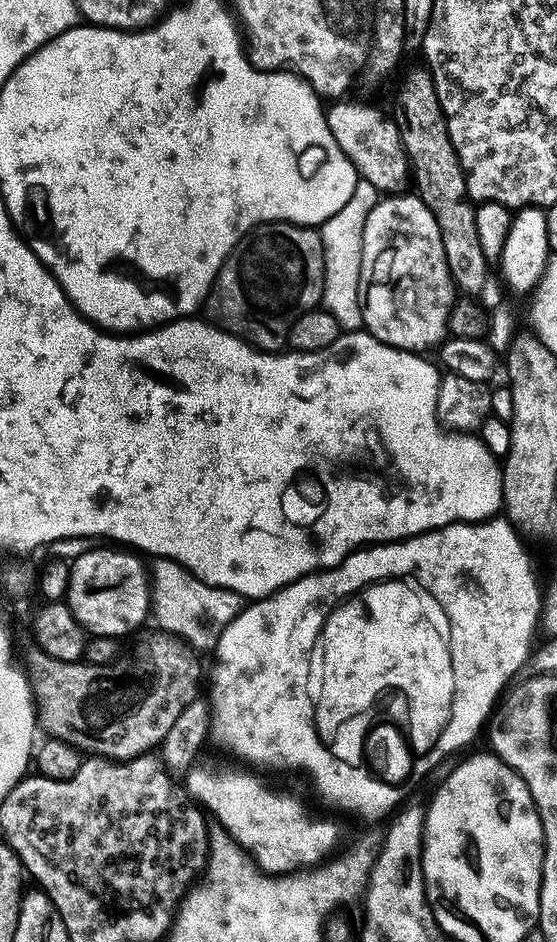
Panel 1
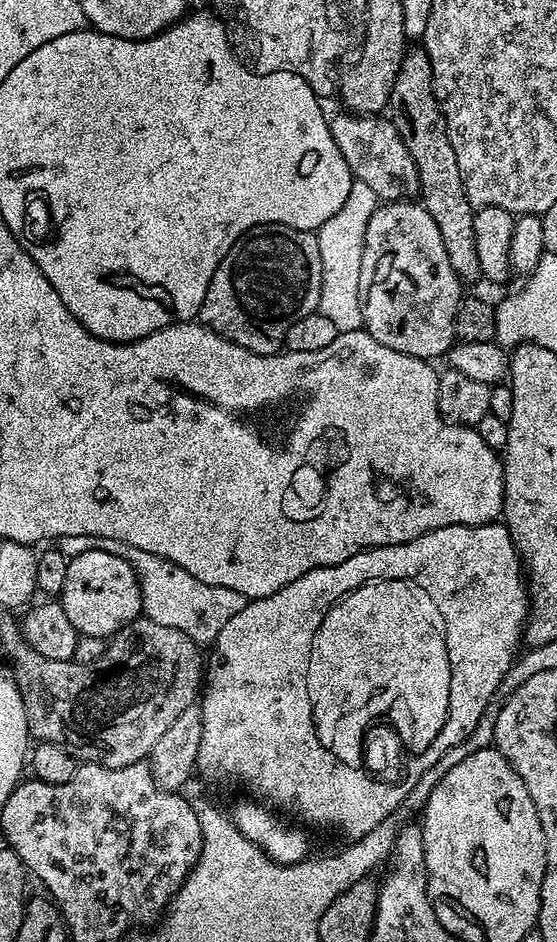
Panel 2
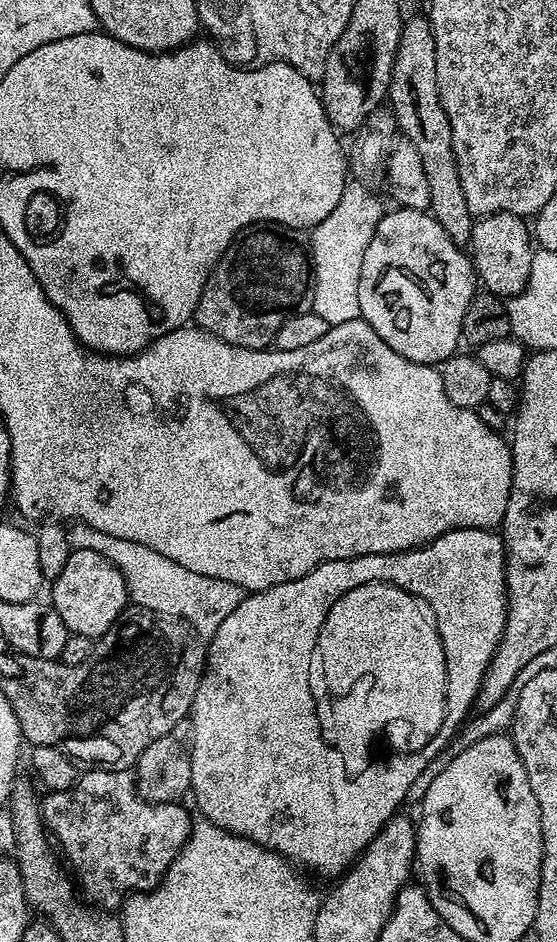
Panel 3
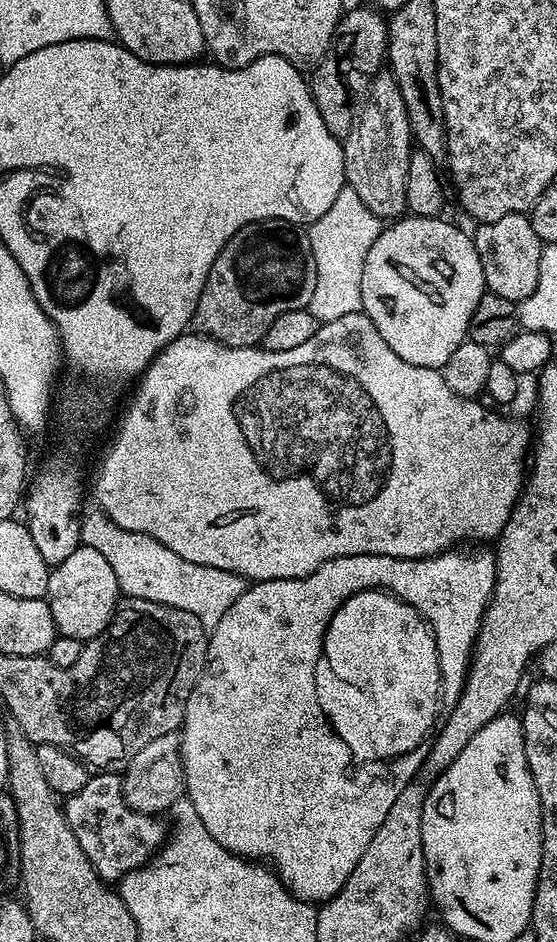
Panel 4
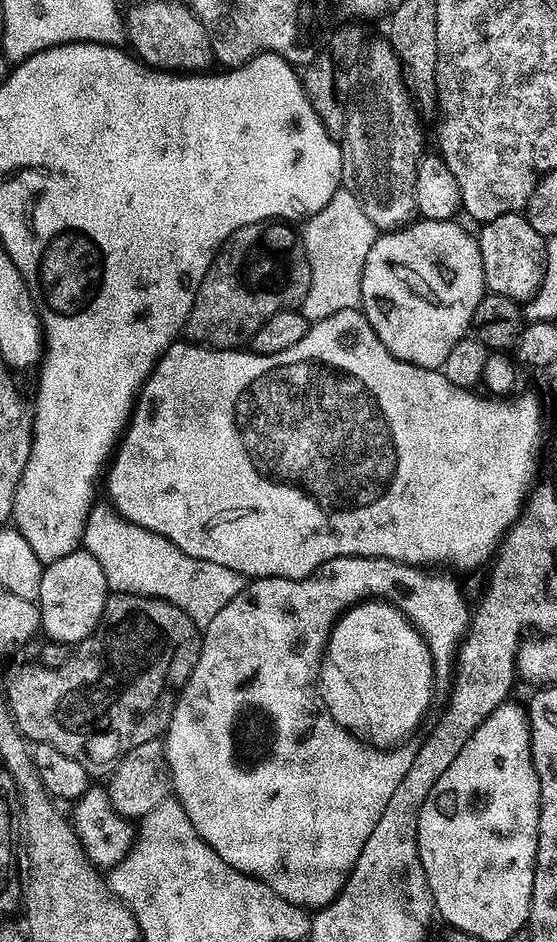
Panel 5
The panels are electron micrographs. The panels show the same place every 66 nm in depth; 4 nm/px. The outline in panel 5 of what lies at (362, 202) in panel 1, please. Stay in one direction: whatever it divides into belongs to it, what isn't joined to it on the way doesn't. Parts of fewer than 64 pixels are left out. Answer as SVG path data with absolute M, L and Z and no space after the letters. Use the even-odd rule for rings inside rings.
M338 190L318 210L318 214L303 221L302 243L304 259L310 266L310 290L298 309L309 322L328 318L338 310L360 308L360 287L362 270L366 266L366 254L374 246L378 230L362 210L358 198L347 190Z

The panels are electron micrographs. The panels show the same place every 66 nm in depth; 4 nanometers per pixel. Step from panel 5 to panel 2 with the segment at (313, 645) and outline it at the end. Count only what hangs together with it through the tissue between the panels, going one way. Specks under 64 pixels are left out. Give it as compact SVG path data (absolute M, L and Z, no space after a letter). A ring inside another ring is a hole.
M493 522L491 524L478 524L475 526L470 524L451 524L445 528L439 528L433 532L422 534L405 544L363 548L358 554L346 558L346 562L338 562L334 566L315 568L306 574L302 574L302 578L294 578L294 582L282 586L282 590L278 590L274 594L249 599L245 603L244 608L238 610L238 614L234 614L234 618L230 618L230 622L226 622L226 626L222 626L222 634L218 634L216 643L211 649L211 652L213 651L212 660L210 656L206 664L206 683L202 688L202 699L199 701L200 713L202 714L202 746L198 746L198 758L196 759L199 775L204 775L208 780L241 780L242 783L248 784L250 791L257 792L261 796L261 798L259 797L261 801L271 802L273 805L292 804L293 810L305 820L305 822L303 821L305 825L313 824L316 828L333 828L336 832L348 832L347 839L349 841L361 840L366 834L370 834L370 830L374 830L374 826L378 826L378 822L382 822L394 811L398 804L406 798L407 791L413 789L418 778L421 778L422 774L429 770L430 766L433 766L434 762L441 758L446 750L458 744L460 740L463 740L464 737L475 730L475 724L482 718L484 712L468 712L468 724L444 724L442 730L438 730L438 738L434 738L434 742L430 742L430 746L426 746L426 750L413 755L411 762L406 766L406 778L402 778L402 782L398 786L390 786L384 780L376 780L374 777L367 777L351 771L348 765L342 764L340 757L327 751L326 746L322 746L322 742L316 733L316 723L312 720L312 707L310 706L310 694L308 693L308 667L310 666L312 643L318 634L318 626L322 626L322 618L326 618L328 611L343 596L349 596L356 588L376 580L409 581L419 591L430 594L430 598L434 598L434 606L438 606L438 614L442 614L444 633L446 634L446 654L450 658L450 662L455 660L515 661L517 659L518 651L516 652L516 647L522 644L522 633L525 631L530 611L530 592L526 587L526 576L522 571L520 553L516 551L514 542L503 523Z

